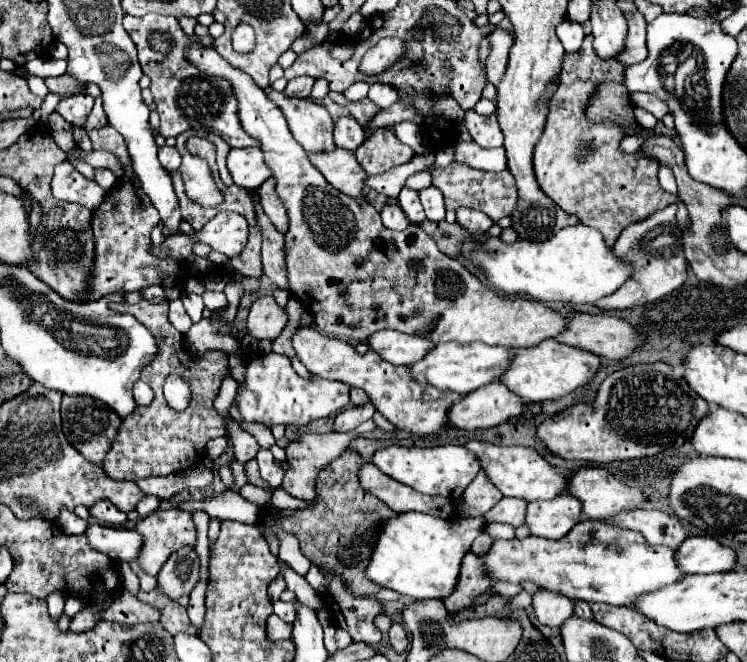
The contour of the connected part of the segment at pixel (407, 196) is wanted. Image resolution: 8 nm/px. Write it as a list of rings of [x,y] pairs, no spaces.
[[[402,188],[400,196],[398,196],[398,202],[400,202],[400,208],[406,212],[408,220],[412,224],[420,224],[426,216],[424,216],[424,208],[420,204],[420,198],[418,198],[418,192],[416,190],[410,190],[410,188]]]

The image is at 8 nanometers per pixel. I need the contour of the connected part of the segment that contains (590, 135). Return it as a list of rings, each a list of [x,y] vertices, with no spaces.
[[[586,36],[578,52],[564,56],[560,86],[552,96],[544,134],[534,150],[534,172],[540,188],[564,212],[574,214],[582,224],[600,230],[608,246],[616,242],[628,224],[642,220],[670,204],[678,206],[676,220],[684,228],[688,224],[686,206],[658,184],[658,162],[642,152],[626,154],[620,150],[620,142],[626,136],[624,126],[612,120],[594,124],[586,118],[584,112],[588,100],[602,82],[622,84],[624,68],[620,64],[596,58],[592,36]]]

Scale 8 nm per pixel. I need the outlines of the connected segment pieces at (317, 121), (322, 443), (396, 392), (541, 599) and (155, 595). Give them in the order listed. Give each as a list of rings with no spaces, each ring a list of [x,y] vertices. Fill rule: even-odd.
[[[266,86],[264,92],[274,104],[280,104],[294,140],[306,152],[316,154],[316,152],[330,152],[336,148],[332,140],[334,124],[330,120],[326,106],[314,104],[302,98],[290,98],[282,92],[272,90],[270,86]]]
[[[368,420],[364,424],[360,424],[354,432],[344,432],[344,434],[338,434],[338,432],[330,432],[330,434],[306,434],[302,436],[298,442],[290,442],[290,446],[286,448],[286,460],[288,460],[288,470],[286,470],[286,476],[284,476],[284,482],[282,482],[282,488],[298,498],[298,500],[312,500],[316,496],[316,474],[320,468],[324,468],[324,464],[332,462],[334,458],[338,458],[344,448],[348,448],[350,440],[360,436],[360,434],[366,434],[366,432],[372,432],[376,430],[378,426],[374,424],[374,420]]]
[[[308,326],[298,328],[298,332],[292,338],[292,344],[294,344],[298,360],[308,368],[310,374],[326,378],[326,380],[346,382],[348,386],[354,386],[354,388],[362,388],[374,402],[376,410],[384,418],[388,418],[398,430],[406,430],[418,436],[434,436],[450,428],[448,408],[452,408],[452,404],[456,404],[462,398],[462,394],[420,384],[412,378],[408,366],[394,366],[382,360],[374,350],[368,350],[362,356],[348,342],[338,338],[328,338],[320,334],[318,330],[310,330]]]
[[[538,588],[532,606],[538,614],[538,620],[546,626],[560,628],[568,618],[574,616],[574,600],[548,588]]]
[[[140,590],[140,592],[138,592],[138,600],[156,606],[156,608],[162,612],[162,620],[160,620],[160,622],[164,624],[164,628],[166,628],[172,636],[176,636],[176,634],[180,634],[180,632],[194,634],[194,636],[198,634],[198,628],[190,622],[188,614],[186,614],[186,608],[182,608],[176,600],[168,598],[166,594],[162,594],[162,592],[158,592],[158,590],[152,590],[152,592]]]

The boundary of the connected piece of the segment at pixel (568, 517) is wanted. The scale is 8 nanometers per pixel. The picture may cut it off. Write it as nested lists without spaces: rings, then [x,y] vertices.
[[[568,492],[552,498],[552,500],[536,500],[528,504],[528,512],[526,512],[526,524],[530,528],[530,532],[534,536],[542,536],[542,538],[564,538],[574,524],[578,524],[582,520],[582,504]]]

